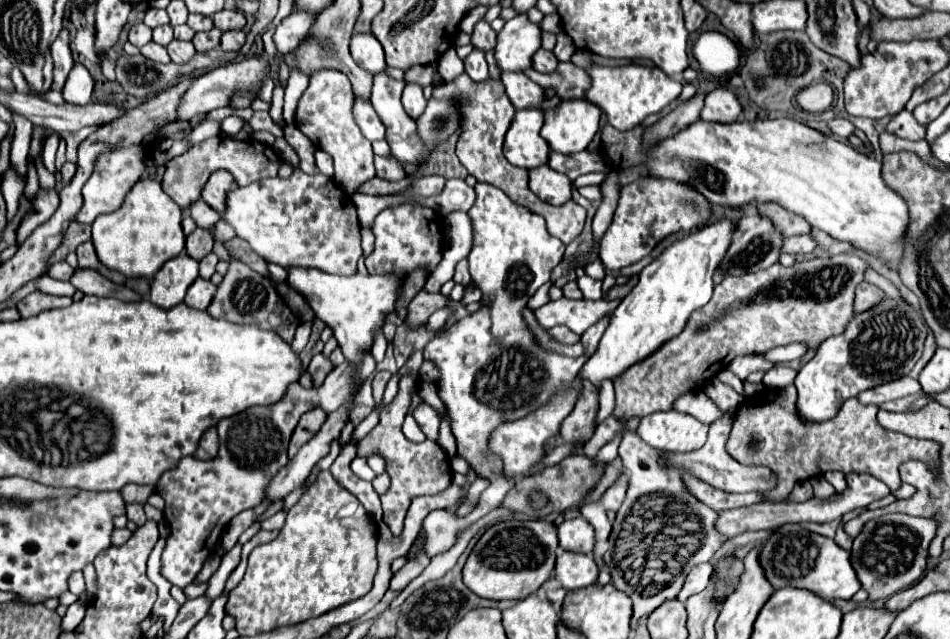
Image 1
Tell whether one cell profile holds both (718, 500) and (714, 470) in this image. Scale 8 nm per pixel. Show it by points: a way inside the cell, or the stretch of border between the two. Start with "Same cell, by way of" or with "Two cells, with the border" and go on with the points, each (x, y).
Two cells, with the border (682, 473), (692, 472), (693, 476), (699, 477), (702, 481), (712, 485), (713, 488), (720, 489), (720, 491), (725, 491), (726, 493), (757, 492)

